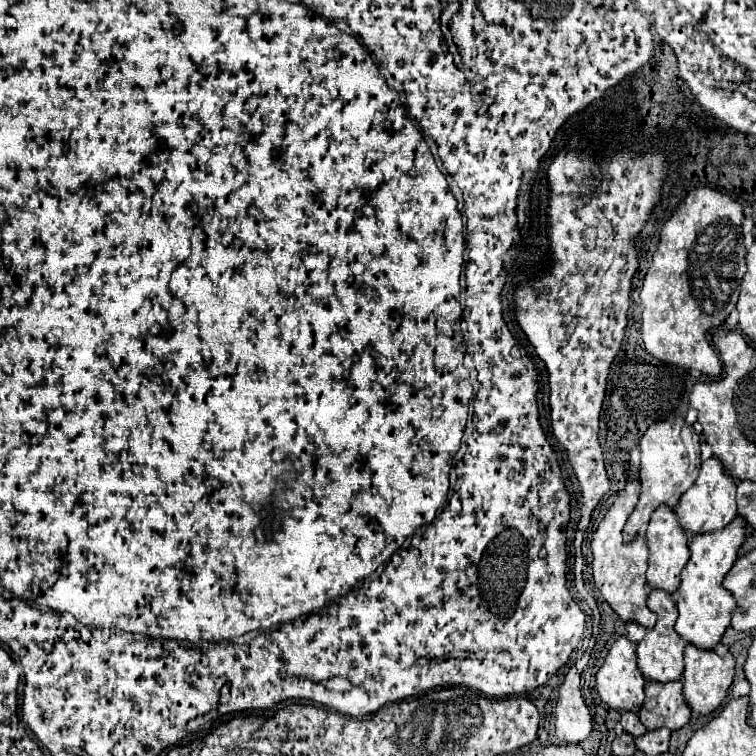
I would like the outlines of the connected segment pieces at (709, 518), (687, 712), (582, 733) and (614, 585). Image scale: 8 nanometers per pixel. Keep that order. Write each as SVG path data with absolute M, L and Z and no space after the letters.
M711 456L709 460L701 462L699 478L695 484L681 496L677 506L677 516L681 526L689 534L703 534L703 532L715 532L725 528L735 516L737 516L737 504L735 504L735 482L725 472L725 466L719 458Z
M655 682L645 684L645 702L641 706L639 718L647 730L669 728L679 730L691 720L691 706L683 696L683 682Z
M577 668L567 672L555 706L555 736L563 744L581 744L593 730L591 712L579 690L579 676Z
M625 470L627 482L623 492L617 496L615 504L607 510L605 518L601 520L599 528L593 534L591 550L593 550L593 578L595 586L601 590L603 598L611 604L611 608L619 614L621 620L633 620L639 622L641 626L649 628L655 626L657 614L647 608L647 580L645 580L645 570L647 570L647 538L645 534L637 534L631 542L623 542L623 526L637 504L639 498L639 476L631 474L631 470Z

